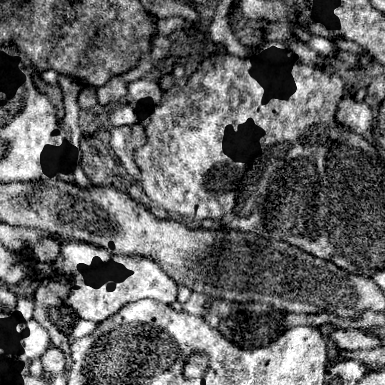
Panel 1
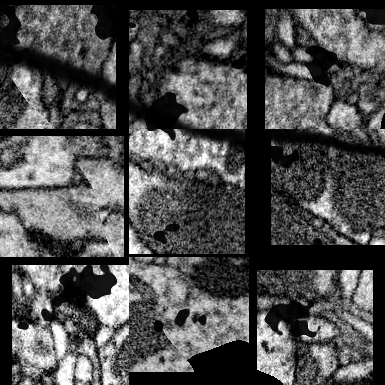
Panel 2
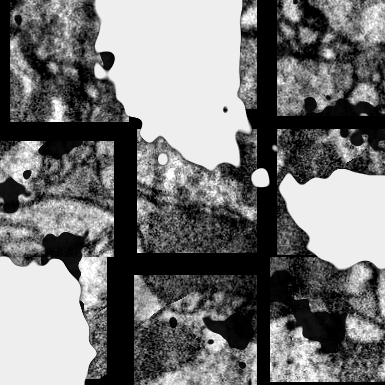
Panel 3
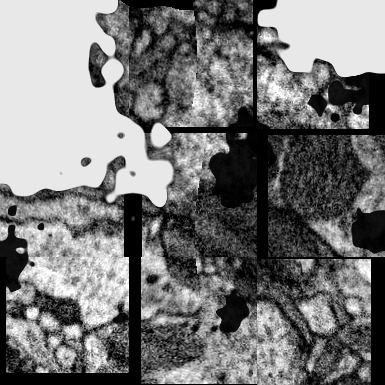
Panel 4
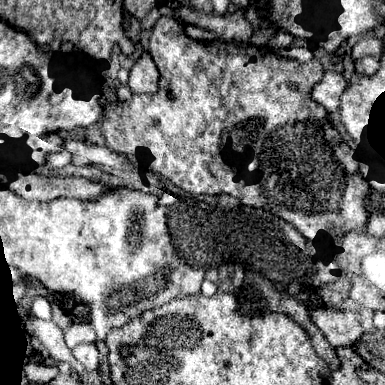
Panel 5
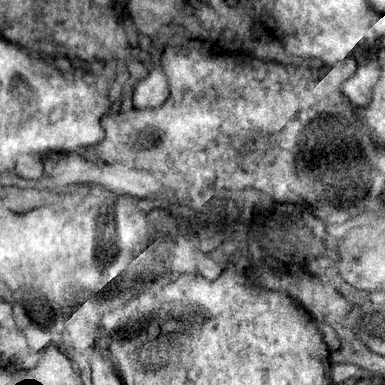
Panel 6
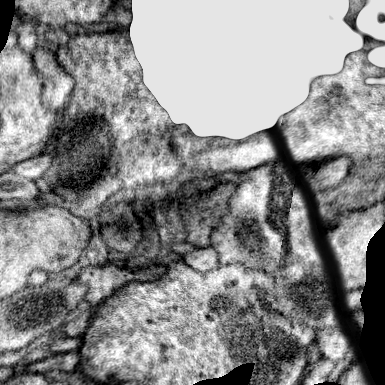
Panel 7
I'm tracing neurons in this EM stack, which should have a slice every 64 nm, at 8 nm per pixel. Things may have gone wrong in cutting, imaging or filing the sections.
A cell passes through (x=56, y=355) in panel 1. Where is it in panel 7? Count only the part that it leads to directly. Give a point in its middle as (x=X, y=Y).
(x=333, y=344)

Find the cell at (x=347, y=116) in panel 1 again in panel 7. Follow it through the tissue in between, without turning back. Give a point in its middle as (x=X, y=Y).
(x=57, y=88)

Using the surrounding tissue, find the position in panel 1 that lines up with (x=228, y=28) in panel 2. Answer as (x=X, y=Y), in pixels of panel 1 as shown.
(x=247, y=18)

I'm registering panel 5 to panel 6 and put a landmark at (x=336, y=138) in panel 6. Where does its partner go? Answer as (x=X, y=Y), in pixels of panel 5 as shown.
(x=305, y=143)

